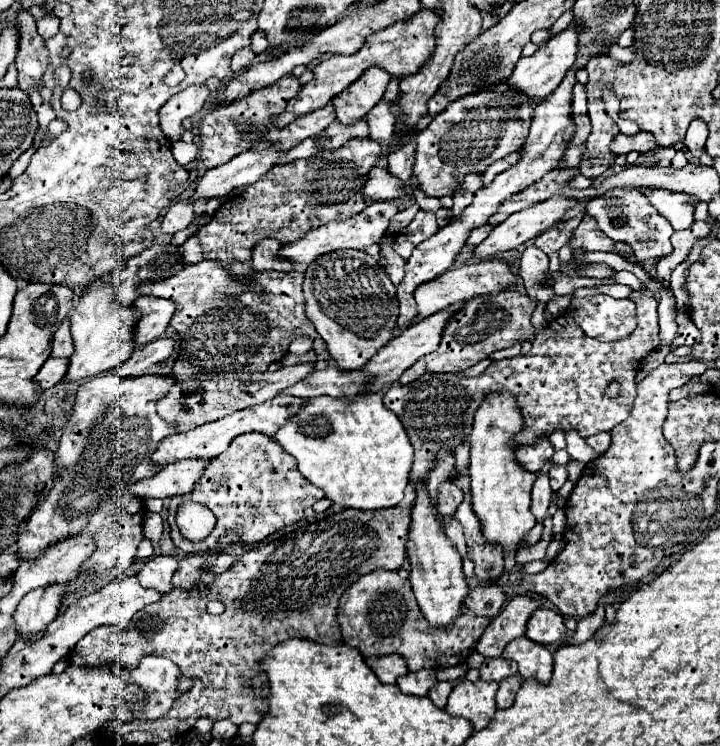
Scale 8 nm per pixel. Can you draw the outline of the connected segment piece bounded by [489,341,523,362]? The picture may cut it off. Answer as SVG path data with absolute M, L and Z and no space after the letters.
M517 341L513 347L509 347L509 349L503 349L500 351L496 351L495 353L492 353L489 358L495 362L501 359L505 358L511 358L515 357L519 351L521 351L521 345L523 345L523 341Z

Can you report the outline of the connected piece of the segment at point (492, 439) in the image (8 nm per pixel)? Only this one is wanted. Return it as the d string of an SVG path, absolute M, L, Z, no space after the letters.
M491 393L479 405L475 413L471 443L471 503L481 523L481 533L487 541L495 541L505 553L517 551L523 545L525 533L535 527L535 515L531 513L531 483L535 475L519 467L511 445L513 435L521 429L521 415L517 401L511 393Z

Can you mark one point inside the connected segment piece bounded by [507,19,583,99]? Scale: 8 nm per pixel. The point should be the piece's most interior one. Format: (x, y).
(540, 74)

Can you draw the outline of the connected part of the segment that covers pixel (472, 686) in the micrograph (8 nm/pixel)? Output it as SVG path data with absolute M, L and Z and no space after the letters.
M459 681L447 701L445 711L453 717L463 717L473 723L473 729L485 729L487 723L493 719L497 705L495 705L495 693L497 693L495 681Z

